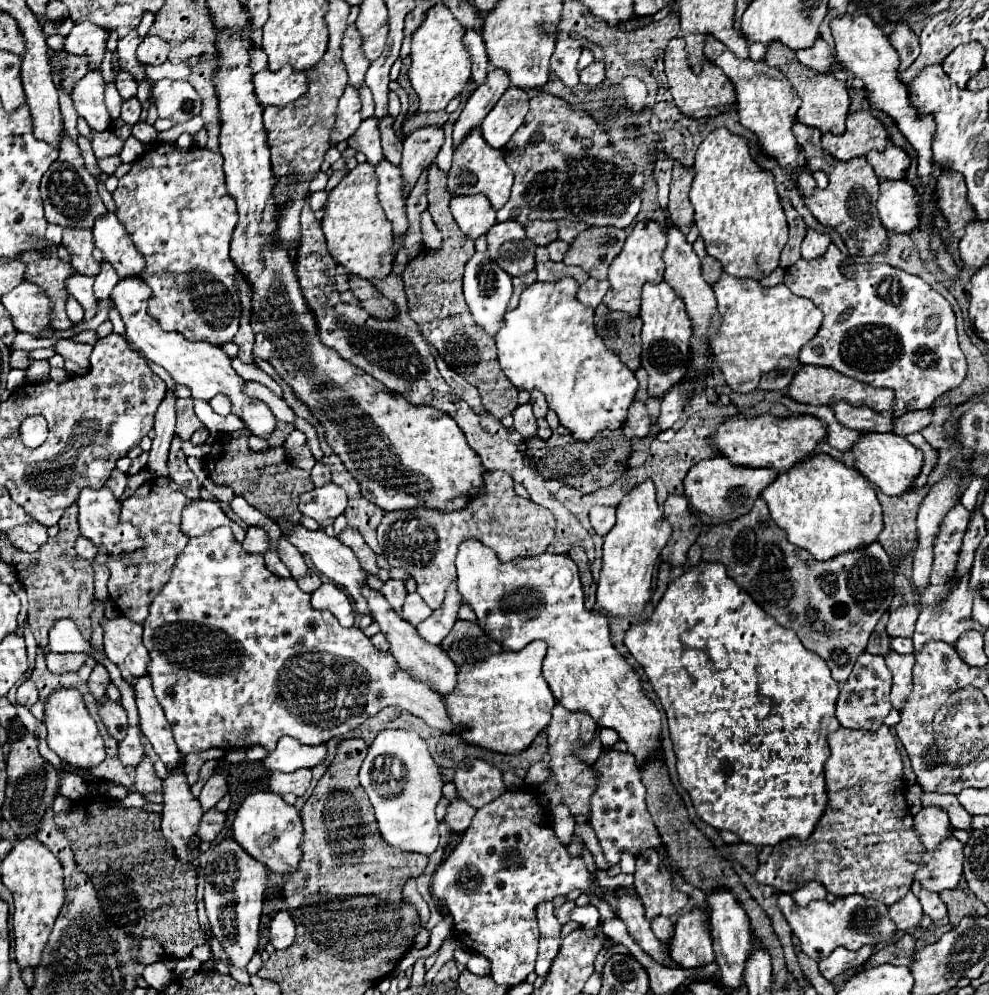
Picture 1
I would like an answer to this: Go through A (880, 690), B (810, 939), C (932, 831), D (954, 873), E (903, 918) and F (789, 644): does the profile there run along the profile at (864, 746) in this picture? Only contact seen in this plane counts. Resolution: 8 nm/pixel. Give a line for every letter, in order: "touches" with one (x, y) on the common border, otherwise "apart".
A: touches (861, 728)
B: touches (864, 896)
C: touches (918, 834)
D: touches (918, 867)
E: touches (900, 899)
F: touches (826, 796)

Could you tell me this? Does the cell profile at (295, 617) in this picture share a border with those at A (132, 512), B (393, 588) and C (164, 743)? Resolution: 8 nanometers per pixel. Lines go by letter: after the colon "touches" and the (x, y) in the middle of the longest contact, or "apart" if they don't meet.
A: touches (167, 582)
B: apart
C: touches (165, 716)

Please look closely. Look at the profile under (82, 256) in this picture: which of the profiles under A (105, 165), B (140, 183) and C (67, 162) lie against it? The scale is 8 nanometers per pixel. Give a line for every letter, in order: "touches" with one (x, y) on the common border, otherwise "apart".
A: apart
B: apart
C: touches (78, 228)

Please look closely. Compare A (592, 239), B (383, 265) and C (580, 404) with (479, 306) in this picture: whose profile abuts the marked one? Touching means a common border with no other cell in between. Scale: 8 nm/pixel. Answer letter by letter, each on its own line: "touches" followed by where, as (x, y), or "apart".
A: apart
B: apart
C: touches (502, 325)

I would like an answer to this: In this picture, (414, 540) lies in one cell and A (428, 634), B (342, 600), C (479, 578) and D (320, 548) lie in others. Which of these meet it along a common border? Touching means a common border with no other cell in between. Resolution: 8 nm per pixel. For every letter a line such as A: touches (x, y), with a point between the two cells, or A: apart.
A: touches (445, 595)
B: apart
C: touches (466, 540)
D: apart

